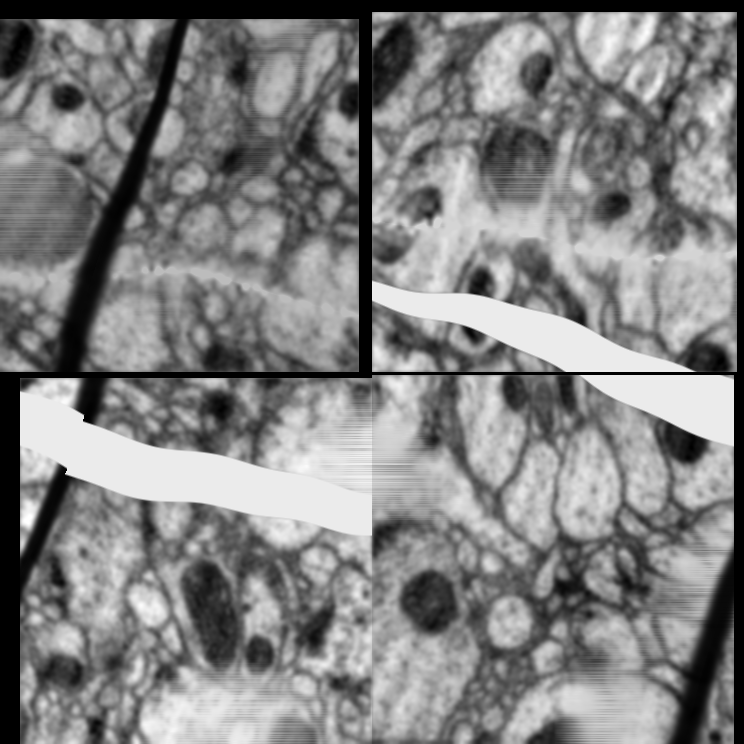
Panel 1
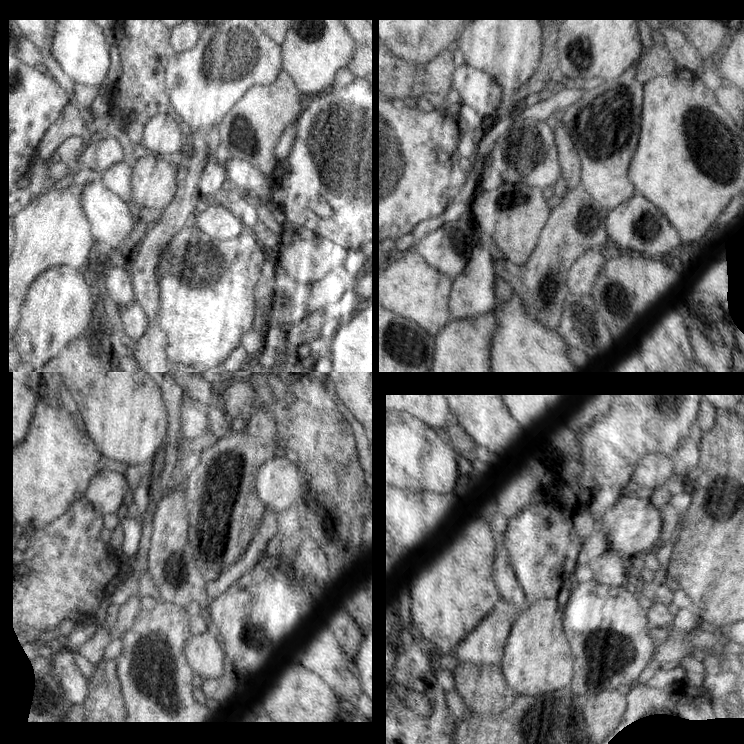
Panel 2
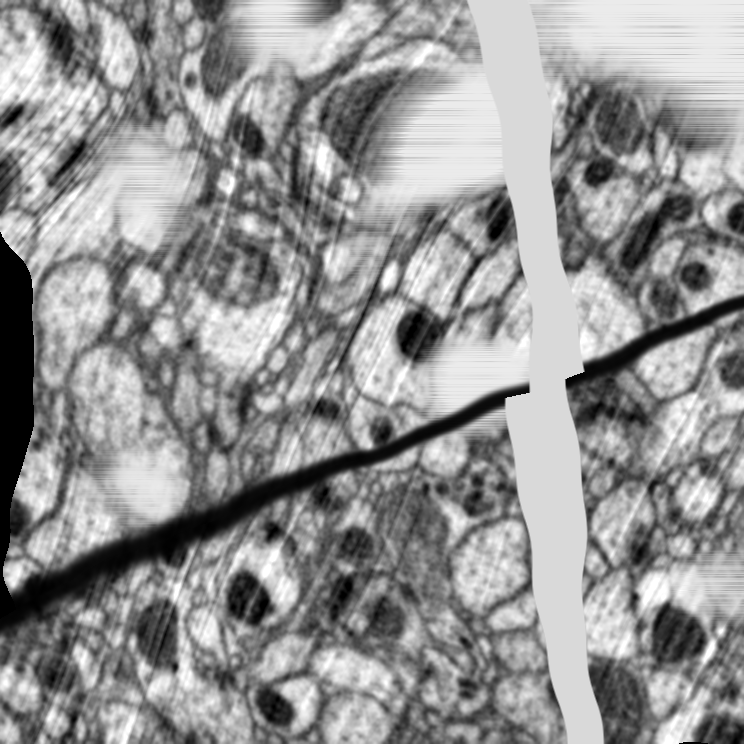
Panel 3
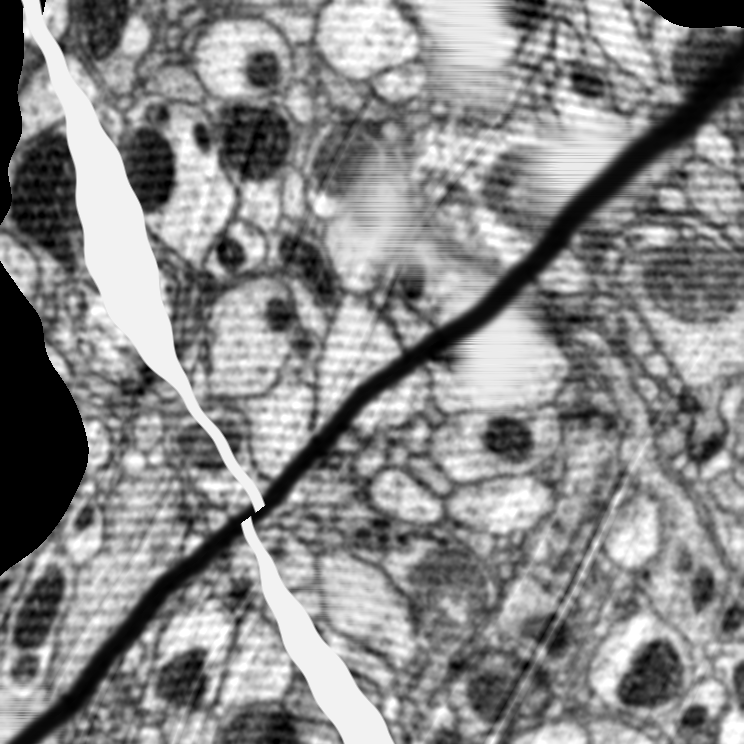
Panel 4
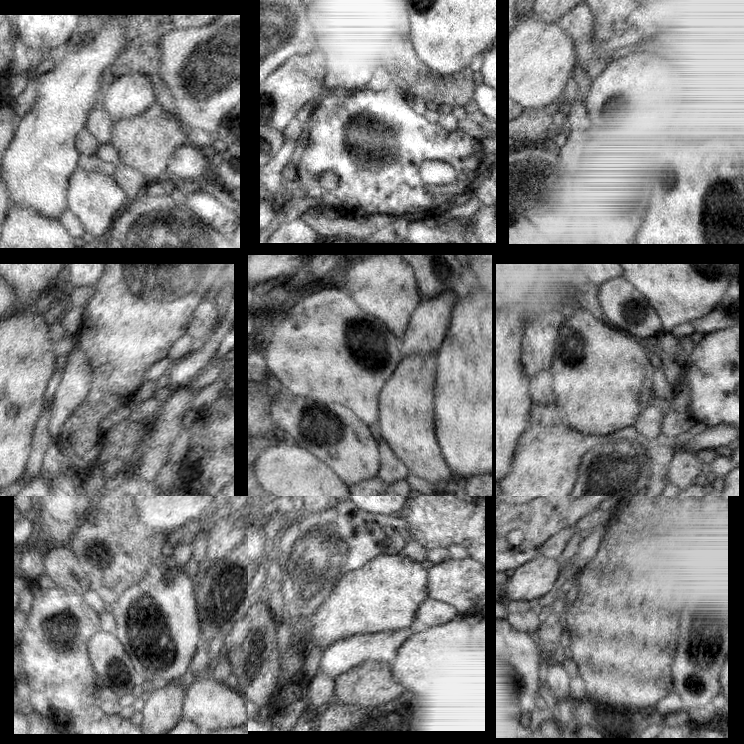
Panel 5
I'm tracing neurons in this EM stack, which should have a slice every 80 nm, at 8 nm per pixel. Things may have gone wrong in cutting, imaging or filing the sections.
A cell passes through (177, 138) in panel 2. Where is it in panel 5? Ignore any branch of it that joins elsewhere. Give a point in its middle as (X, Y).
(132, 94)

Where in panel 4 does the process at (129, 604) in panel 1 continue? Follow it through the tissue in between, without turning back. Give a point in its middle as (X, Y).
(632, 535)

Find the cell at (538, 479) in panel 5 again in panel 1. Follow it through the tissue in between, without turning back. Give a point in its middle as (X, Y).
(527, 502)

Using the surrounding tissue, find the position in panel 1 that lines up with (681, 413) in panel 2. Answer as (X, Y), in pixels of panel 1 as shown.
(467, 527)

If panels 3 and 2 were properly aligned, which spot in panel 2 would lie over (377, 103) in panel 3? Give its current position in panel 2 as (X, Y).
(341, 131)

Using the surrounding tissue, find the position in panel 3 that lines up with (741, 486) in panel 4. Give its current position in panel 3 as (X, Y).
(194, 504)

